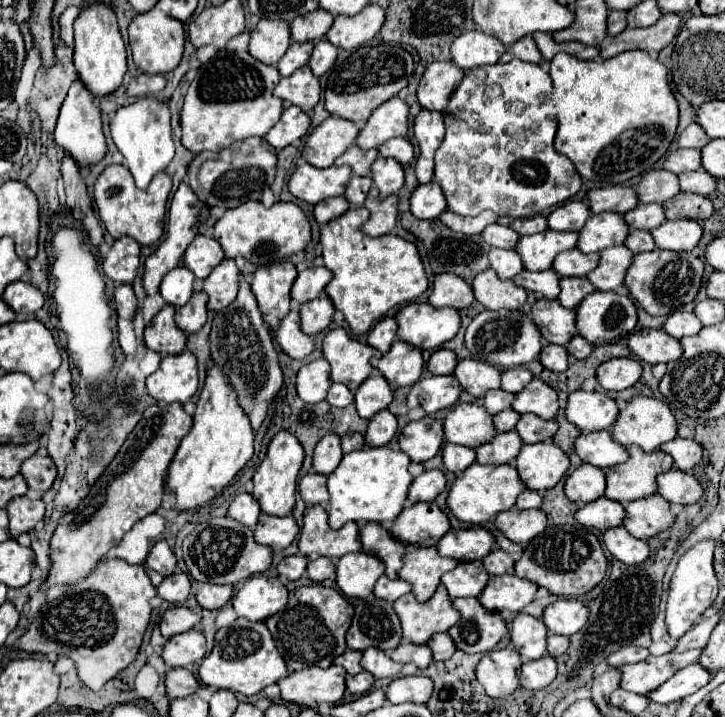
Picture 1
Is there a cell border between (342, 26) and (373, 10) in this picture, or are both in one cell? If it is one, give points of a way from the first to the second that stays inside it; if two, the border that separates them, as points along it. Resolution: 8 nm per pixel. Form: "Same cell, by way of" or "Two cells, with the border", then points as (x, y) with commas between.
Same cell, by way of (357, 25)

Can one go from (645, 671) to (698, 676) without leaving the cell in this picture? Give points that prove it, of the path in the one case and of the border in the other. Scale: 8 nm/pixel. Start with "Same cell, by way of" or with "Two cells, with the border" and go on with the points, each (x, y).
Two cells, with the border (650, 692), (653, 692), (653, 689), (658, 689), (659, 685), (663, 685), (679, 669), (684, 669), (689, 665), (693, 665), (693, 663), (699, 662)

